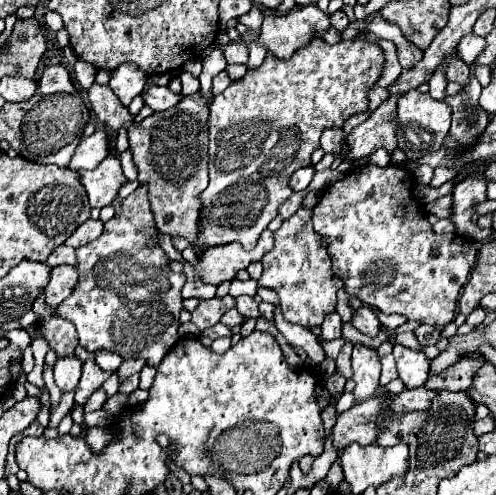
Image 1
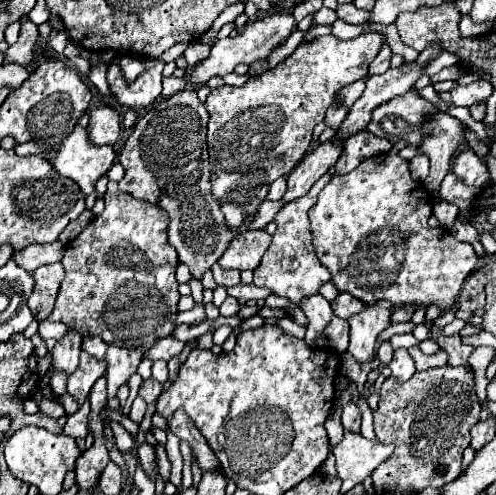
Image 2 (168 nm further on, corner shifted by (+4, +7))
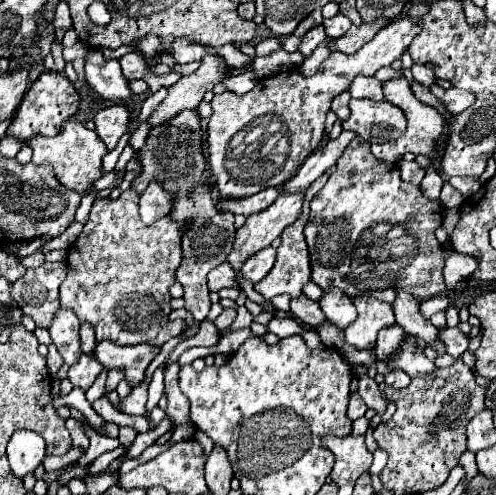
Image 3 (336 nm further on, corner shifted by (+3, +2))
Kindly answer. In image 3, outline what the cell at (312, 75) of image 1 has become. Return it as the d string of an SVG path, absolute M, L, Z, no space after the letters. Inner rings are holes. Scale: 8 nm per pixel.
M398 18L396 22L384 26L366 46L362 46L356 54L346 56L340 52L332 52L324 64L320 66L320 70L310 76L304 78L300 76L296 70L290 72L280 72L268 78L262 78L256 82L256 86L248 92L248 94L232 94L232 92L224 92L212 98L212 118L208 120L208 164L212 168L212 176L216 182L216 190L220 192L220 198L246 198L252 196L268 186L282 186L288 178L292 178L292 174L296 174L296 170L304 164L304 160L308 158L308 154L312 154L312 150L316 150L322 142L322 138L326 136L324 130L324 120L326 120L326 112L330 110L330 104L334 100L334 96L338 96L340 92L348 90L350 82L358 76L374 76L374 72L382 66L390 66L394 60L398 60L406 48L410 46L410 42L416 38L416 34L420 34L420 20L414 18Z

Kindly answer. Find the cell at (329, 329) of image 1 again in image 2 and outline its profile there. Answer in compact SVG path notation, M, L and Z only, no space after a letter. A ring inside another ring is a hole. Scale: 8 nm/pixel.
M319 293L315 297L309 297L307 301L303 301L301 309L303 309L303 313L309 319L304 340L309 347L314 348L317 337L323 335L325 327L329 325L329 321L333 319L335 313L331 309L331 303L325 297L321 297Z

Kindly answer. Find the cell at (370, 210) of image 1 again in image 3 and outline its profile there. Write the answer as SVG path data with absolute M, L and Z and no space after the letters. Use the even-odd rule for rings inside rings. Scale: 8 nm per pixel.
M356 136L338 158L336 172L330 174L326 186L310 202L310 218L306 222L304 236L310 252L312 282L318 284L322 290L336 286L348 298L372 296L388 304L394 302L394 296L400 290L420 300L446 294L446 284L442 276L442 246L434 236L440 220L440 204L436 200L424 198L418 186L404 182L396 164L376 160L370 152L370 144Z

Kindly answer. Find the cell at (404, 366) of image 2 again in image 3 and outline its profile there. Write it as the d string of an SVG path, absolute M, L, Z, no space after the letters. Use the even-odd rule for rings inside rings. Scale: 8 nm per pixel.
M392 370L392 372L388 372L384 376L384 382L386 382L386 386L392 386L396 390L402 390L402 388L406 388L410 384L410 378L402 370Z

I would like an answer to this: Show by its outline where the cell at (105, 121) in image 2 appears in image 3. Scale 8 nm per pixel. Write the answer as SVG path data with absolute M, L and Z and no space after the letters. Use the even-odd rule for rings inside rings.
M124 102L104 106L96 112L96 116L94 116L96 134L106 144L108 150L112 150L116 146L120 136L126 132L130 120L132 120L132 112L128 110L128 104L124 104Z

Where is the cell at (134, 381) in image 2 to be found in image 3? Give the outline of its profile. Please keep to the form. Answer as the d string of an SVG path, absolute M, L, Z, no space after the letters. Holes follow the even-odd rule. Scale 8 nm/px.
M119 445L116 450L105 452L97 457L94 461L91 462L89 467L90 475L98 475L103 472L108 465L115 459L119 458L122 455L124 447Z

